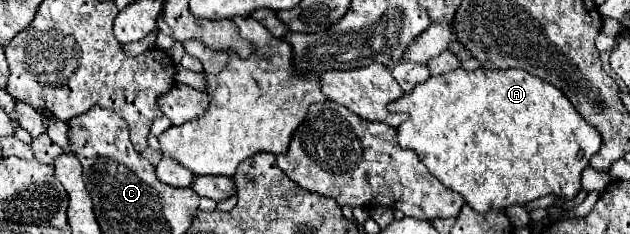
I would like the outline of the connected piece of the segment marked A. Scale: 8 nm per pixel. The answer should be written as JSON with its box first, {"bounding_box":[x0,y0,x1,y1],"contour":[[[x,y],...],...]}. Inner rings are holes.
{"bounding_box":[387,68,601,212],"contour":[[[457,68],[447,74],[431,76],[427,82],[417,84],[413,92],[387,104],[387,110],[409,116],[409,122],[397,128],[399,146],[415,150],[429,172],[441,180],[443,186],[459,192],[477,212],[527,204],[545,194],[573,198],[581,190],[581,172],[589,164],[589,158],[601,148],[601,134],[585,122],[555,86],[517,68]]]}

